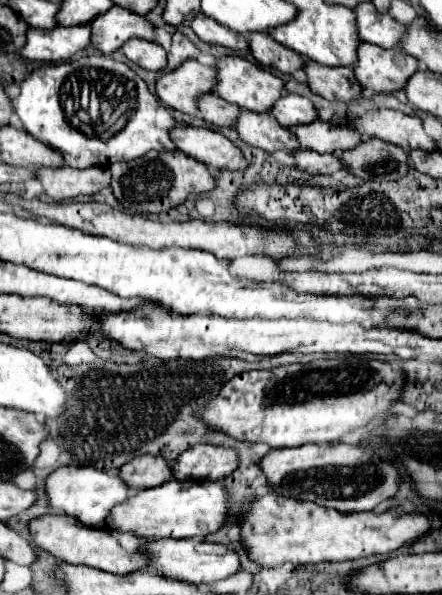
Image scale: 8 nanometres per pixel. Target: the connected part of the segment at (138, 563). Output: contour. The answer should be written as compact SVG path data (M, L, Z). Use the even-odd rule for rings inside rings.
M56 513L36 517L28 523L28 527L30 527L30 535L32 535L34 543L40 549L48 551L58 561L74 563L74 565L88 565L88 567L96 567L100 571L118 573L118 575L132 573L136 569L146 567L146 559L136 549L140 545L144 545L148 539L138 537L134 533L118 533L118 531L110 531L110 529L92 529L86 525L80 525L80 521L76 521L74 517L56 515Z

